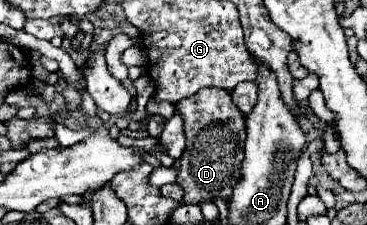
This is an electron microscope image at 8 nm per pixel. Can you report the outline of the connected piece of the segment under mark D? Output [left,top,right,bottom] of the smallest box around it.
[174,87,246,205]

